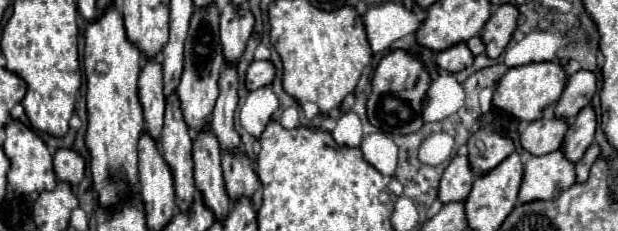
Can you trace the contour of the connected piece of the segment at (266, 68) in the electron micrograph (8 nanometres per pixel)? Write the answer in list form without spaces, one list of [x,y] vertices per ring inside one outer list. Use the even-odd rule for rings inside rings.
[[[252,61],[250,67],[246,69],[246,87],[248,87],[248,91],[270,85],[272,79],[274,79],[272,61]]]

